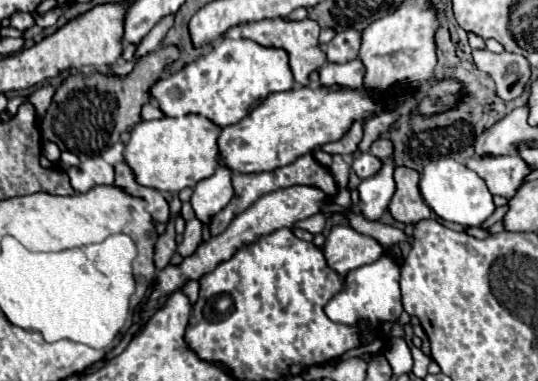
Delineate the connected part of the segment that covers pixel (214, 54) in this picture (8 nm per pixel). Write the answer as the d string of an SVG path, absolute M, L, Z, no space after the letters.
M224 37L214 49L186 65L182 71L160 79L150 93L166 117L198 113L220 127L226 127L230 123L238 123L238 119L248 115L260 99L266 99L266 95L290 91L294 87L294 75L290 75L290 67L286 67L286 63L286 51L278 51L276 47L258 47L258 43L250 43L250 39L242 37Z

